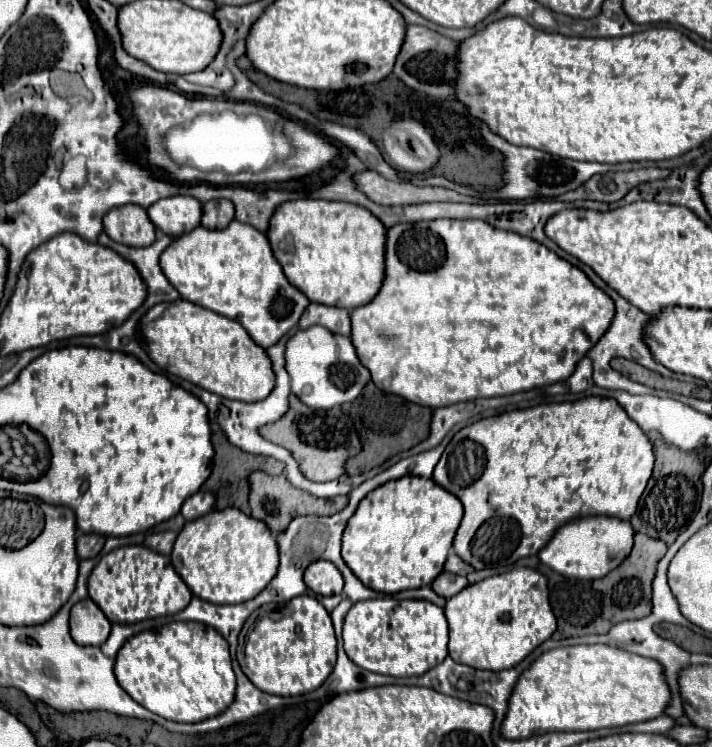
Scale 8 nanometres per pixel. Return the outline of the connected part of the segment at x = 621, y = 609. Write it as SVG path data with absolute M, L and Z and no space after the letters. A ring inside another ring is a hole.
M637 533L631 555L615 571L611 571L611 575L605 575L603 579L595 579L591 583L587 581L583 585L577 583L577 579L567 579L545 565L539 565L539 571L549 579L549 591L551 591L549 601L559 625L555 637L563 639L563 637L581 637L581 635L601 635L607 633L613 623L649 615L651 583L657 571L657 563L665 553L667 553L667 545L663 541ZM605 617L609 623L605 623Z

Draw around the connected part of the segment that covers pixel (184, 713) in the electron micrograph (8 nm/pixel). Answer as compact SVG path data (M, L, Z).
M193 621L133 635L117 653L115 677L139 705L177 723L215 717L235 699L235 673L227 641L213 627Z

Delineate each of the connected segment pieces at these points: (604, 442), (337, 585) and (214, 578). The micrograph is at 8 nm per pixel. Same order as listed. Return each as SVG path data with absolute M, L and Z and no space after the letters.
M587 397L587 399L579 399L573 403L549 403L549 405L537 405L537 407L529 407L529 409L517 409L517 411L509 411L509 413L501 413L497 417L487 417L481 419L477 423L471 423L469 427L463 427L459 433L455 433L455 437L451 439L451 443L445 447L433 479L435 483L439 483L443 489L451 491L465 507L465 515L463 521L457 529L455 535L455 543L453 549L455 553L467 561L469 565L473 565L475 569L501 569L501 567L511 567L515 561L523 559L523 557L531 557L537 555L545 543L549 543L555 535L555 531L559 527L563 527L569 521L581 519L581 517L589 517L589 515L605 515L605 517L617 517L623 521L629 521L637 509L637 503L647 487L647 481L651 479L653 473L653 463L655 463L655 455L653 455L653 445L647 439L647 435L639 429L639 425L635 425L633 419L629 419L629 415L623 411L623 407L619 407L619 403L615 399L607 399L607 397Z
M315 561L305 571L307 587L317 595L337 595L343 589L343 577L331 561Z
M239 509L211 511L205 517L187 521L179 533L171 563L193 595L209 603L243 603L253 599L271 583L279 567L279 547L263 521L251 519Z

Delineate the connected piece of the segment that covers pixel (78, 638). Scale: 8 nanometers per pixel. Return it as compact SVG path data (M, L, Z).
M83 599L71 609L71 637L75 643L103 645L109 637L109 631L111 623L91 599Z

